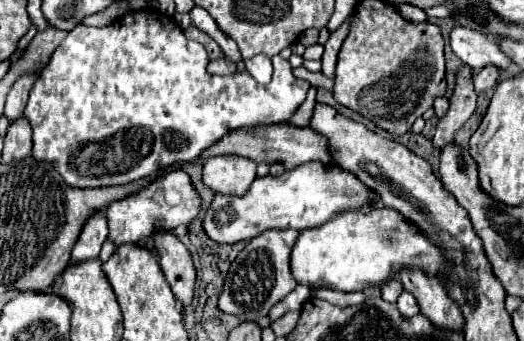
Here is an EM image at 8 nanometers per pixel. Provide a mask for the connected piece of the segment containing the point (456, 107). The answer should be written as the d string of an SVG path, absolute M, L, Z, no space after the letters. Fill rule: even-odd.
M463 65L457 75L457 85L455 85L453 97L449 99L451 107L449 107L447 115L443 119L439 119L439 125L437 125L437 131L433 137L433 147L443 149L445 145L449 145L453 141L455 131L461 129L463 123L473 115L473 111L477 107L477 93L471 87L471 79L473 79L471 67Z

